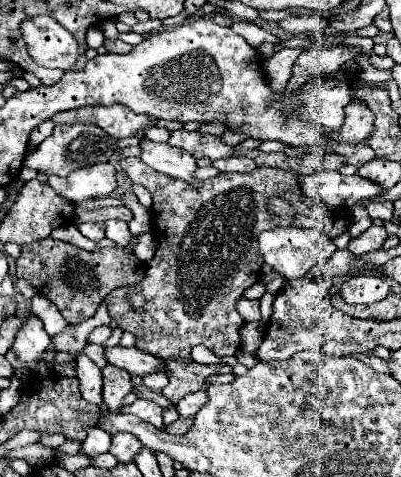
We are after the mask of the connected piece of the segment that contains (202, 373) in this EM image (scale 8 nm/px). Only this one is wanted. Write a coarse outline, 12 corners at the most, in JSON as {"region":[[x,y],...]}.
{"region":[[166,360],[170,384],[162,394],[174,404],[204,390],[208,376],[232,372],[226,364]]}

